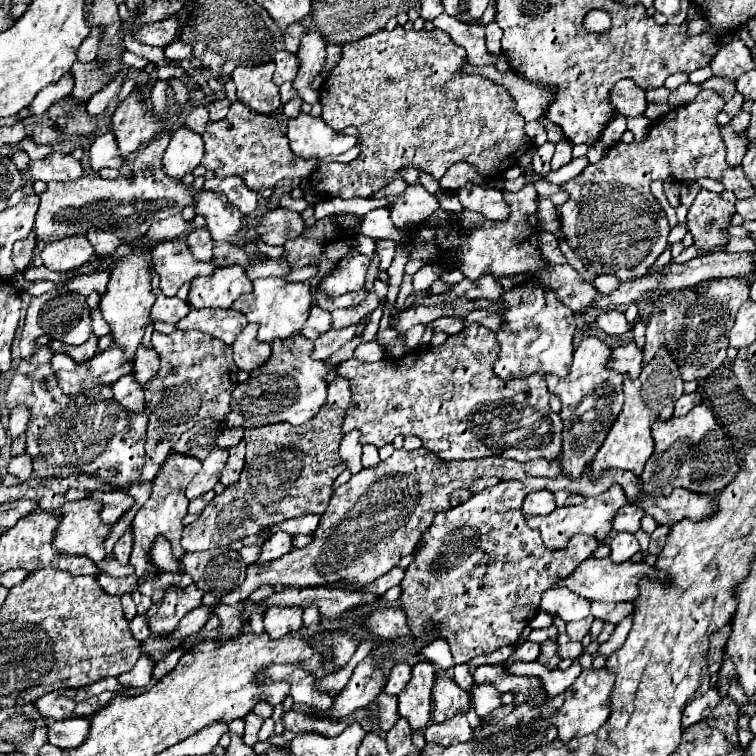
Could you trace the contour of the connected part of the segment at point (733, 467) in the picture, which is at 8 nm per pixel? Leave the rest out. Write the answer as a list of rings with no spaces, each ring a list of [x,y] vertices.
[[[706,404],[694,406],[684,418],[672,416],[664,422],[654,422],[652,436],[656,448],[640,476],[644,490],[652,496],[668,494],[672,488],[686,488],[698,494],[714,494],[718,488],[724,488],[724,484],[728,484],[728,480],[732,480],[740,468],[728,434],[716,422],[712,410]]]

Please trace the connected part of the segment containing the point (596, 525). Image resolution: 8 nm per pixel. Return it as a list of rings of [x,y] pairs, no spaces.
[[[612,484],[606,492],[598,494],[596,498],[586,498],[582,504],[578,506],[566,506],[566,508],[556,508],[552,514],[548,516],[533,516],[527,518],[527,524],[530,528],[537,528],[542,532],[542,540],[544,546],[550,550],[558,550],[564,548],[566,542],[574,536],[574,534],[588,534],[594,536],[596,540],[604,540],[606,534],[610,532],[610,518],[614,516],[614,512],[618,508],[622,508],[628,502],[624,490],[616,484]]]

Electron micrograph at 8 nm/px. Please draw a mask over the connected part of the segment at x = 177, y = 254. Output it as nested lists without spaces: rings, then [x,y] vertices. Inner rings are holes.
[[[166,240],[164,244],[156,244],[152,248],[152,266],[160,276],[160,290],[166,296],[176,296],[178,288],[196,278],[210,276],[214,272],[214,262],[196,262],[188,252],[184,240]]]

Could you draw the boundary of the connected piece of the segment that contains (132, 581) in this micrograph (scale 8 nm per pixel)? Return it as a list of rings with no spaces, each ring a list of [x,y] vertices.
[[[98,576],[98,582],[106,594],[116,594],[122,596],[126,592],[136,592],[138,590],[138,576],[128,576],[128,578],[112,578],[112,576]]]

